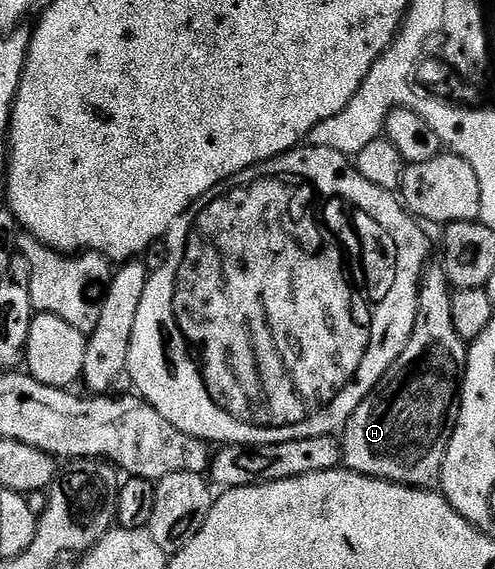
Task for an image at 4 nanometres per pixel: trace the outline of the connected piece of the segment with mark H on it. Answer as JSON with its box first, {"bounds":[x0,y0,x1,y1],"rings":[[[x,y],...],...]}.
{"bounds":[341,263,468,489],"rings":[[[428,263],[423,266],[413,335],[409,335],[405,351],[401,351],[399,358],[389,367],[379,388],[360,403],[341,430],[342,464],[354,473],[391,481],[394,485],[408,485],[410,489],[425,489],[440,480],[451,432],[455,430],[463,371],[467,368],[468,346],[453,328],[452,292],[451,282],[442,264]]]}

